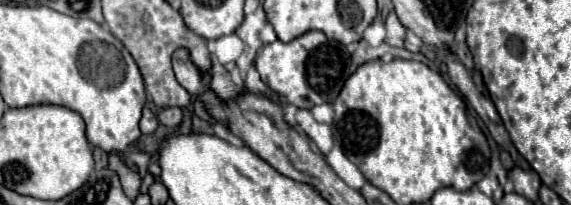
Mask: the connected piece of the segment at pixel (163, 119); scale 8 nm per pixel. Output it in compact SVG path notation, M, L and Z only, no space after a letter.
M164 108L158 112L158 120L166 128L176 128L182 122L182 110L180 108Z

